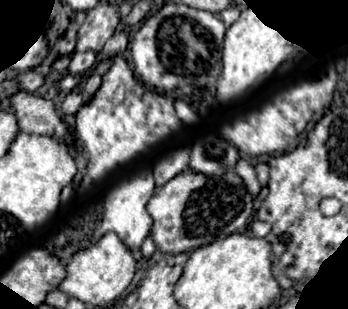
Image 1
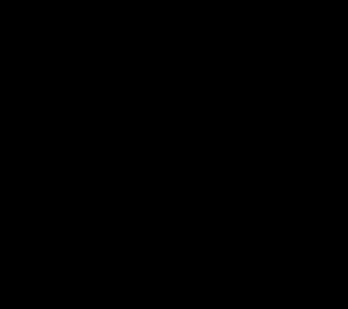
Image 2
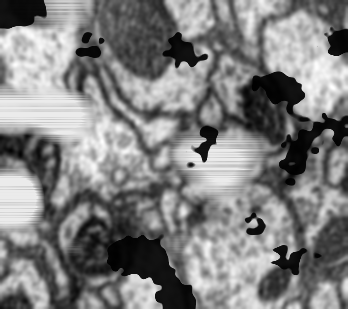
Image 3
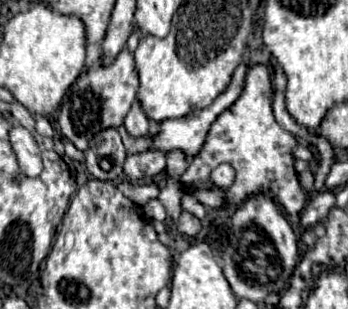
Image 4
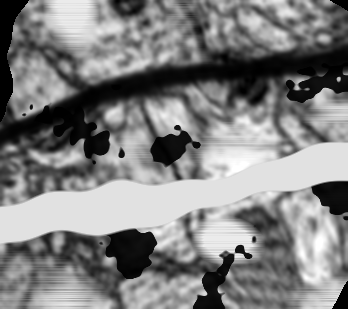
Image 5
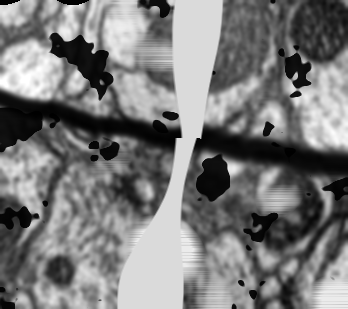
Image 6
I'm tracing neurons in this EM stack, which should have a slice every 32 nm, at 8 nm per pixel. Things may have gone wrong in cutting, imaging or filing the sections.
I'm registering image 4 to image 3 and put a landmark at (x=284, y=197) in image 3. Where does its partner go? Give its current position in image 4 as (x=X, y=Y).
(x=74, y=192)

